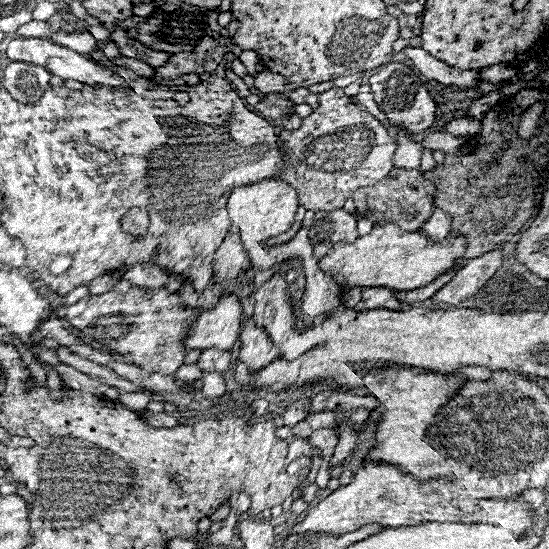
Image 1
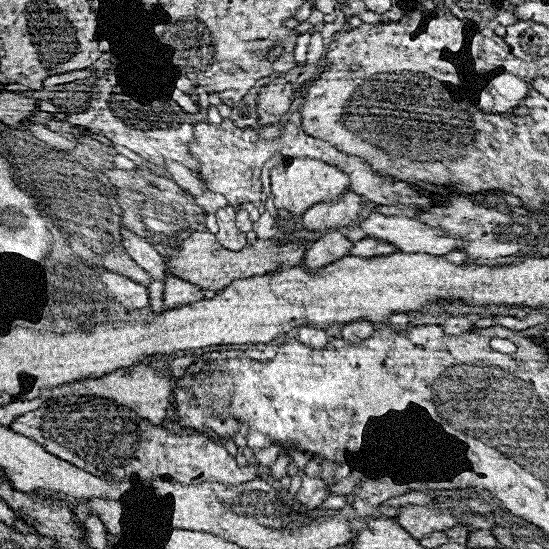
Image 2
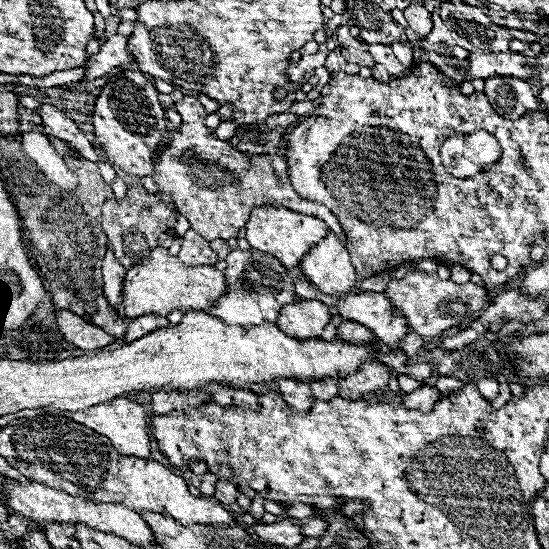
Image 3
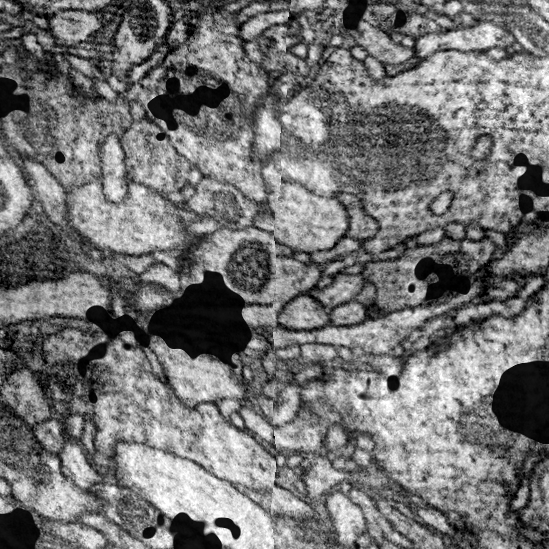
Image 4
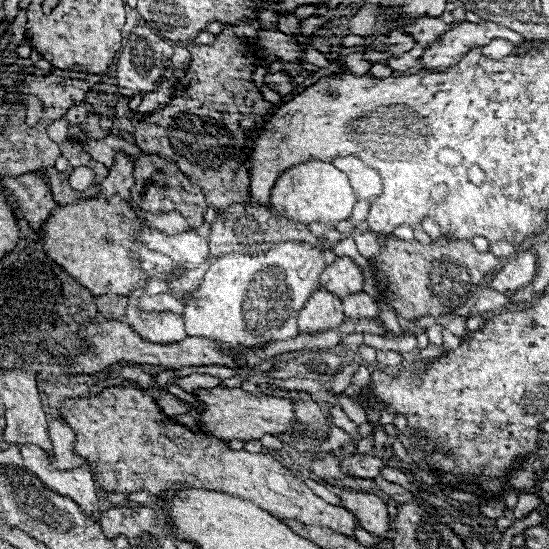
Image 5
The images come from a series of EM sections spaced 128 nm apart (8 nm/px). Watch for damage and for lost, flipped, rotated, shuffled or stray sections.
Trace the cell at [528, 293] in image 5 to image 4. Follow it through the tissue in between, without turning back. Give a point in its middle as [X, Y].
[507, 289]

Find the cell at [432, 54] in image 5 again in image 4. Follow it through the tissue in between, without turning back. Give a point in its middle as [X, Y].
[481, 37]

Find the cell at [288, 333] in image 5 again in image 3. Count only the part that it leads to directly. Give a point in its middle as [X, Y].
[256, 285]

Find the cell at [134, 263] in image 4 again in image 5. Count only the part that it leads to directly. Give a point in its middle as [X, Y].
[166, 303]

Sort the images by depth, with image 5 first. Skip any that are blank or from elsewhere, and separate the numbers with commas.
5, 4, 1, 3, 2

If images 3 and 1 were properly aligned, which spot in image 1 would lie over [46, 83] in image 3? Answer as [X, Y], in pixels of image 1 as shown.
[474, 78]

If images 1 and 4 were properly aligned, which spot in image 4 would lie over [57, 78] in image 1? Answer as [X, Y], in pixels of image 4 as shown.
[514, 42]

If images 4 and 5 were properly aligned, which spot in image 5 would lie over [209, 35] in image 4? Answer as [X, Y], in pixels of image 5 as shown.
[209, 82]

